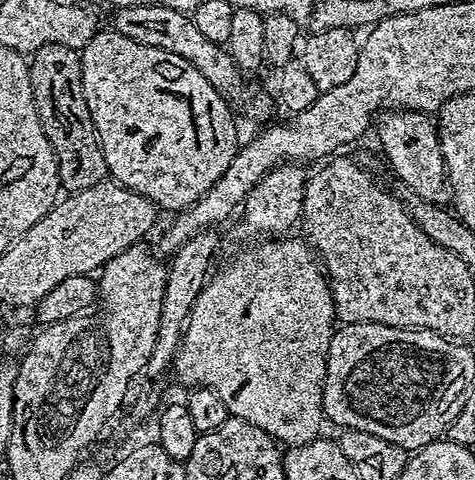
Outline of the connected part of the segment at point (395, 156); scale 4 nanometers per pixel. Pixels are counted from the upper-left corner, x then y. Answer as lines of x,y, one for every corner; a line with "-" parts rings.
412,109
380,112
373,133
379,136
379,145
402,184
412,187
413,191
427,202
442,205
448,202
450,188
444,157
441,155
439,130
436,122
428,114
418,113

